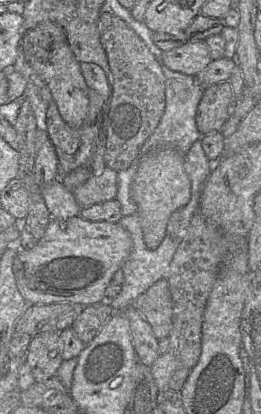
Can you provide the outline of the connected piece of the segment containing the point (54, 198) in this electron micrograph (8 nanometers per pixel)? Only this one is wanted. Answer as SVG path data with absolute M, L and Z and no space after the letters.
M60 178L41 188L41 193L53 219L66 220L79 215L82 209L73 193L65 188Z

